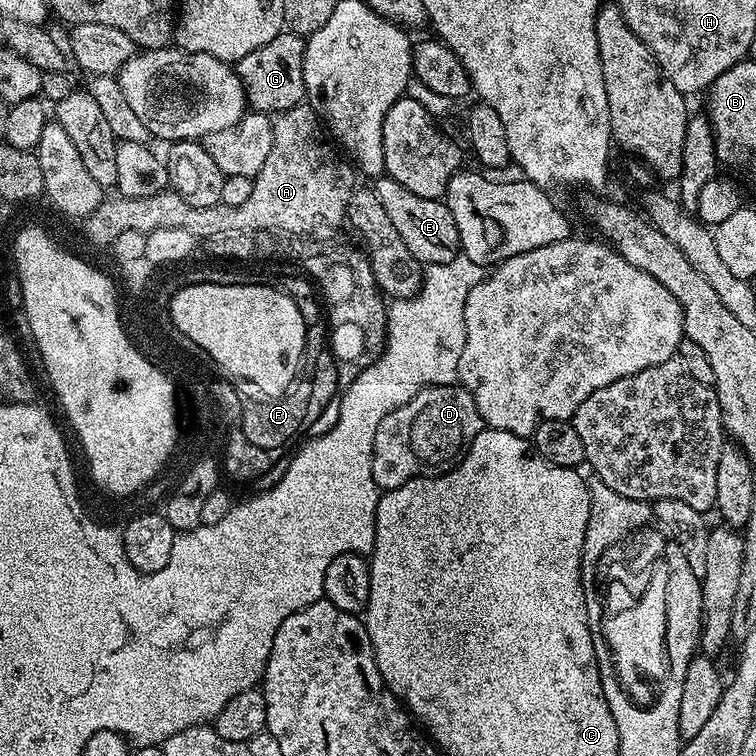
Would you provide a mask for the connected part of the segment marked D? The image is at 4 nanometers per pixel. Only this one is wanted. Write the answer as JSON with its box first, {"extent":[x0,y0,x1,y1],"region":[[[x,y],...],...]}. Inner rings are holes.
{"extent":[372,384,486,490],"region":[[[439,384],[436,388],[423,388],[416,396],[410,398],[402,406],[398,406],[378,426],[378,434],[374,434],[374,450],[372,451],[372,469],[374,482],[382,490],[397,488],[419,476],[438,476],[452,471],[460,459],[470,450],[474,438],[486,427],[478,414],[478,406],[474,406],[474,398],[465,388],[456,384]]]}

